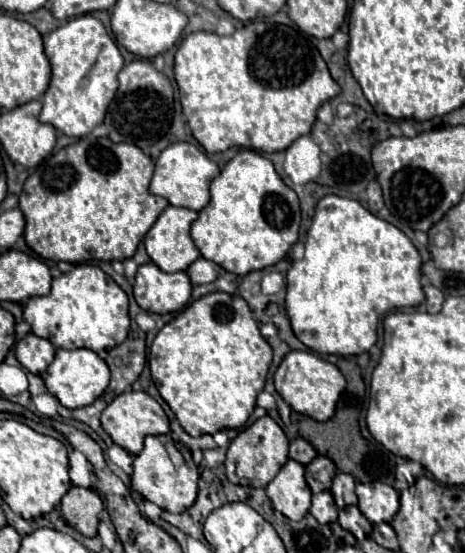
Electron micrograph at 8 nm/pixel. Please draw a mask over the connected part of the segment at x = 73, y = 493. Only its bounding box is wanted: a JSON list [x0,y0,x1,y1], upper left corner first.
[61,487,103,537]

